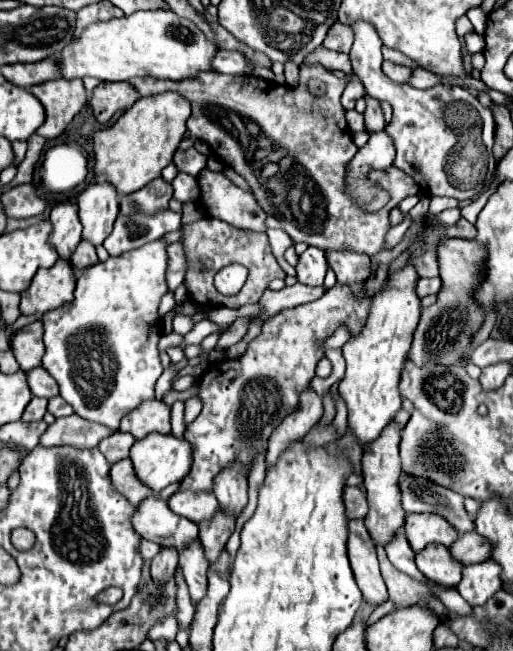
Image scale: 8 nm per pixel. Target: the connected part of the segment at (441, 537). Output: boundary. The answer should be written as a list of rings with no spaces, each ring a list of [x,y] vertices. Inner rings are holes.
[[[407,514],[405,536],[415,552],[419,552],[431,542],[449,548],[457,540],[455,528],[451,528],[451,524],[437,514]]]

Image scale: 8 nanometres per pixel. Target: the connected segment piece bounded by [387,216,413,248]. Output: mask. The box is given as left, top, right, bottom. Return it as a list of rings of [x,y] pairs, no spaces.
[[[405,216],[405,220],[397,226],[393,226],[389,232],[387,232],[387,248],[393,248],[399,244],[399,240],[403,238],[403,234],[407,232],[407,228],[413,224],[413,220],[409,216]]]

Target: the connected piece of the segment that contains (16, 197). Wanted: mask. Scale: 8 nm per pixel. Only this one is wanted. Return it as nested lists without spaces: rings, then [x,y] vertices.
[[[33,184],[15,186],[9,192],[3,192],[1,204],[9,218],[31,218],[43,214],[47,202],[37,194]]]

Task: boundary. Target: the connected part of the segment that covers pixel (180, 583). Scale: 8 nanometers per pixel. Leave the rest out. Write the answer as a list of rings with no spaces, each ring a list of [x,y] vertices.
[[[181,568],[175,570],[175,580],[177,580],[177,622],[179,622],[179,628],[187,628],[193,620],[195,608],[189,600],[189,592],[187,592],[187,584],[183,580]]]

